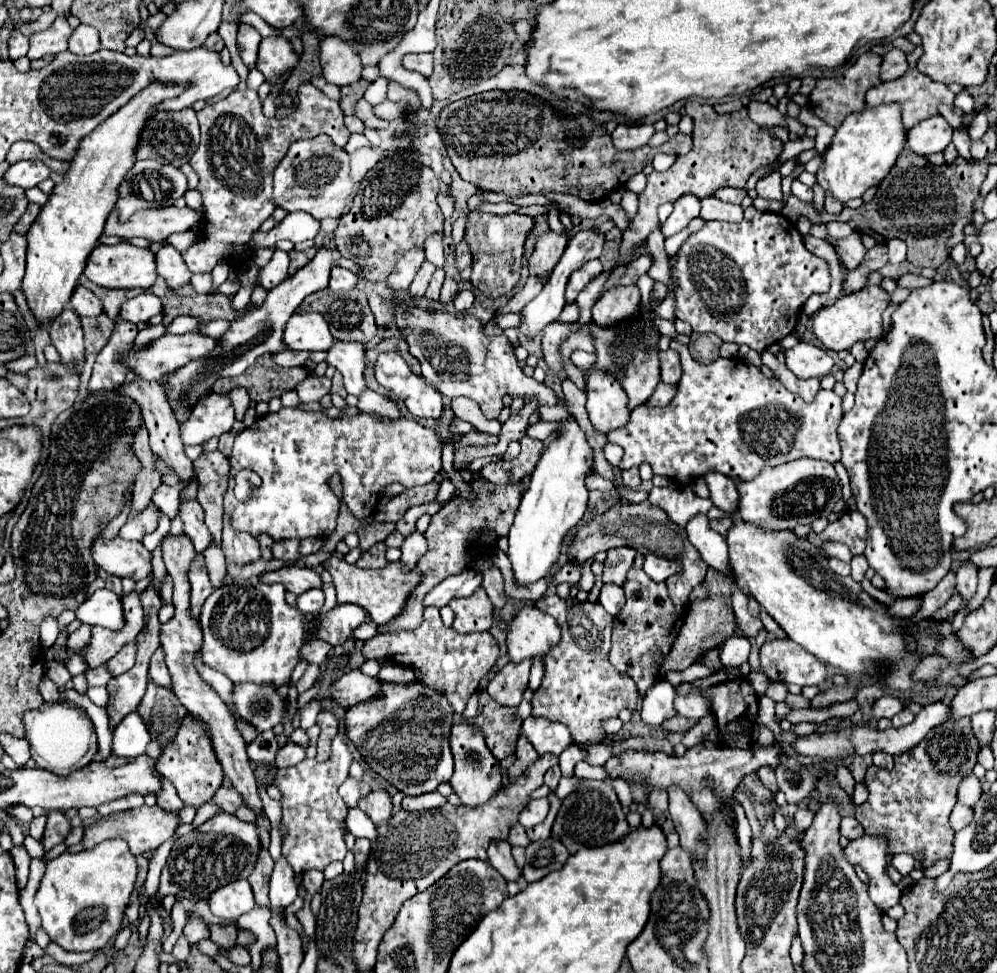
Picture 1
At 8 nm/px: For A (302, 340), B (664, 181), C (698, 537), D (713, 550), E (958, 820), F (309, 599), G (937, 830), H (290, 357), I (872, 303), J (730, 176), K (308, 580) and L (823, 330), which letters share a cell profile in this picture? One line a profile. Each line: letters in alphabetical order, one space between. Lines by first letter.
A
B J
C D
E
F
G
H
I L
K

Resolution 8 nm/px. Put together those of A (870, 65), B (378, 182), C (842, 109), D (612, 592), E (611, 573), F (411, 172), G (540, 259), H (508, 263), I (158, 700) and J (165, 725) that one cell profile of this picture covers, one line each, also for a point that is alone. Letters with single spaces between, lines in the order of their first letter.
A C
B F
D
E
G
H
I J

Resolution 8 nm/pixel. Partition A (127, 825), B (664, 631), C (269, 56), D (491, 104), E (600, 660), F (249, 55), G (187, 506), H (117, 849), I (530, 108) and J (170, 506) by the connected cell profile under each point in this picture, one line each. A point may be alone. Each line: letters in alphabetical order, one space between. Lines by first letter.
A
B
C
D I
E
F
G
H
J

